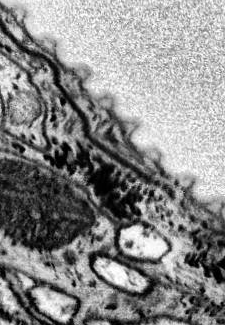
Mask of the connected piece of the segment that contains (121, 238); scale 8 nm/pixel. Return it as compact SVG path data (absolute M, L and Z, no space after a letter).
M143 223L125 225L117 235L119 251L135 261L159 261L167 251L169 243L151 227Z

